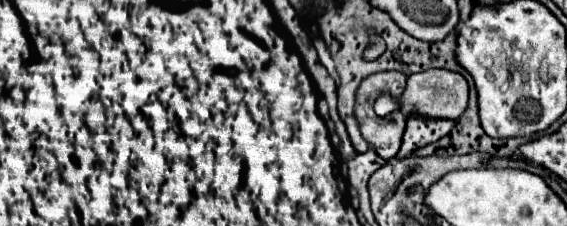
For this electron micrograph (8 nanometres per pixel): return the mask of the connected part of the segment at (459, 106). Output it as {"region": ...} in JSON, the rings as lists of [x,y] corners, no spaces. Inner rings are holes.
{"region":[[[426,70],[420,74],[412,74],[412,80],[406,88],[406,92],[400,98],[390,98],[390,96],[380,96],[374,104],[374,110],[378,116],[386,116],[394,110],[402,112],[418,112],[422,116],[430,118],[460,118],[460,114],[468,106],[468,82],[460,72],[450,72],[450,70]]]}

